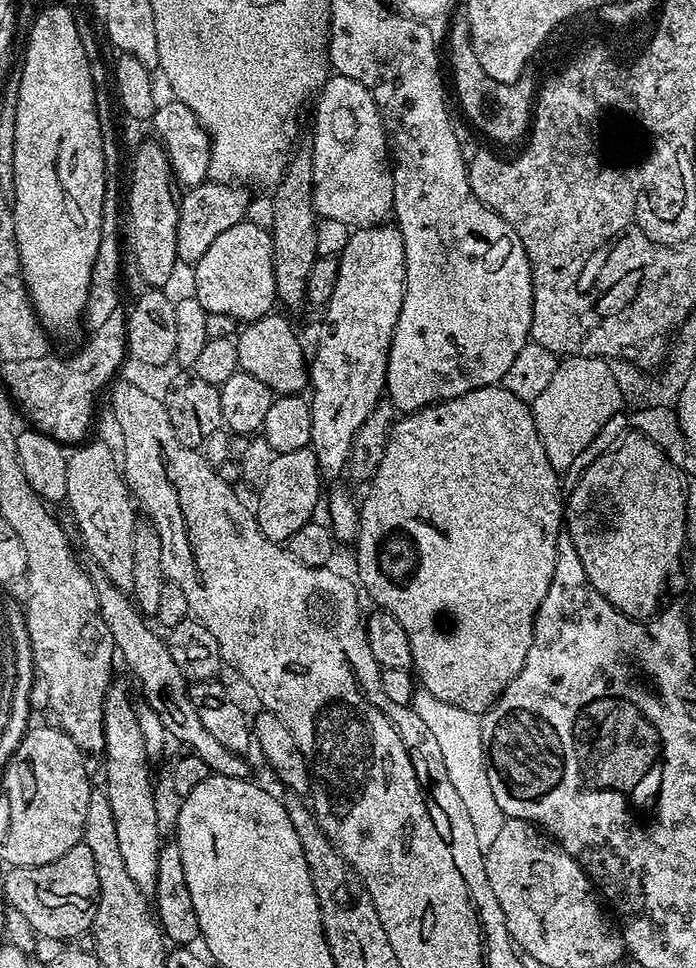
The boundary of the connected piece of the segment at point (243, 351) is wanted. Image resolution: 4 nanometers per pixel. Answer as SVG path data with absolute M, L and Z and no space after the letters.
M269 314L245 323L235 337L238 346L240 371L266 382L266 386L276 396L294 396L303 393L310 384L310 364L304 360L304 348L292 329L292 324L284 316Z

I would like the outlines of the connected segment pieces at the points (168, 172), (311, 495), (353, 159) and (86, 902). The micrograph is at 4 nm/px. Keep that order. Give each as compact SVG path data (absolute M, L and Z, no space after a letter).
M152 138L138 145L132 156L132 181L126 184L126 248L132 251L131 267L148 288L163 289L164 283L178 269L180 196L176 188L178 184L172 175L172 163L164 153L164 147Z
M311 447L302 450L290 450L273 455L270 462L270 470L266 470L266 478L259 485L260 497L254 503L254 515L262 534L266 538L277 542L287 542L299 530L313 519L316 507L321 507L322 492L320 496L320 484L322 477L316 456Z
M332 74L324 83L324 87L319 89L314 100L315 104L316 129L312 132L310 143L314 158L312 201L316 207L317 217L338 218L338 222L346 222L349 229L352 230L366 228L369 224L385 223L393 215L393 165L390 163L388 133L384 130L384 120L380 117L380 111L372 97L371 88L354 82L354 78Z
M83 842L76 844L62 858L54 858L54 862L46 862L46 866L30 866L29 868L9 867L4 876L4 896L14 910L18 910L30 922L37 937L56 938L69 942L89 931L92 920L96 916L96 899L100 897L98 886L98 869L94 867L94 854L90 854L90 846Z

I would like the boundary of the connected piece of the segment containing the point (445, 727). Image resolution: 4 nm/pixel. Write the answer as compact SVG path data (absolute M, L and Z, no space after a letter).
M417 687L410 707L426 726L430 726L430 734L438 741L442 749L442 762L446 762L446 774L450 774L450 783L462 806L466 806L466 814L474 826L474 838L485 854L494 846L499 832L506 819L502 806L498 806L494 798L494 789L490 786L488 773L488 757L484 755L482 742L481 717L470 710L462 710L459 706L450 706L450 702L442 702L442 698L434 698L430 690Z

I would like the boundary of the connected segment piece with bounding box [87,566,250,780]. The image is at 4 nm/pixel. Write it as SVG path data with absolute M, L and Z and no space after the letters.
M98 567L87 569L88 577L92 579L92 586L96 591L100 616L112 635L115 651L124 659L124 664L136 675L140 688L144 691L147 707L152 708L162 722L165 733L172 736L180 744L185 744L185 749L191 750L195 755L206 762L209 773L226 778L249 779L248 764L245 757L239 752L231 752L222 746L222 742L202 726L202 718L198 718L198 710L194 710L194 702L188 693L190 682L178 670L174 658L170 654L165 637L155 627L147 624L144 613L133 603L131 597L123 590L114 586L110 578Z

